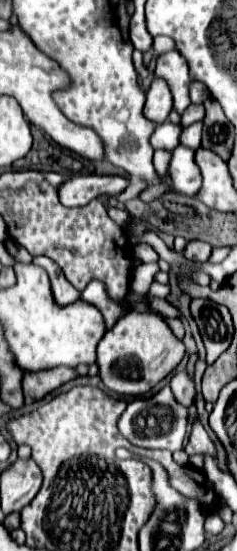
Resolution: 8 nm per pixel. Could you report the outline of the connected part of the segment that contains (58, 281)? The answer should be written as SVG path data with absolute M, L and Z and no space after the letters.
M35 257L33 263L39 265L39 267L43 267L49 273L51 287L53 287L53 297L55 297L55 301L59 305L69 305L75 299L79 299L81 293L73 289L73 285L65 279L65 275L61 273L61 267L53 259L49 259L49 257Z

